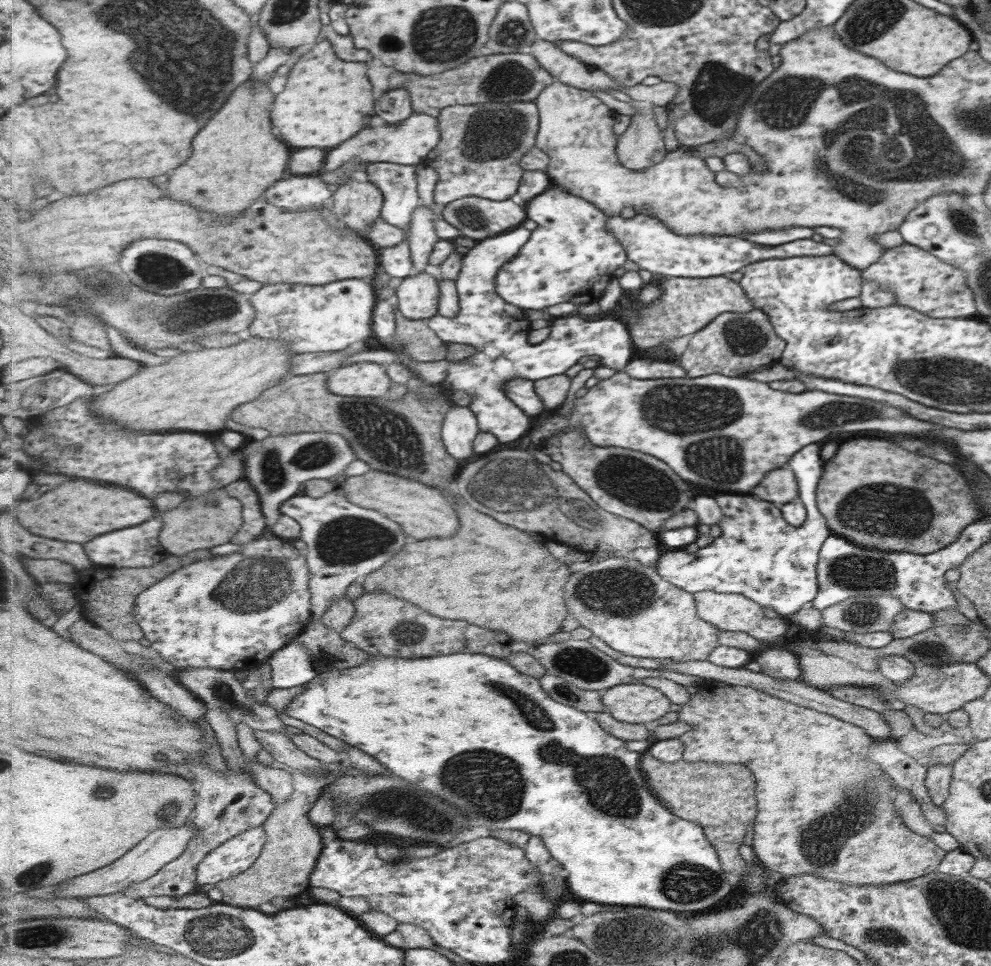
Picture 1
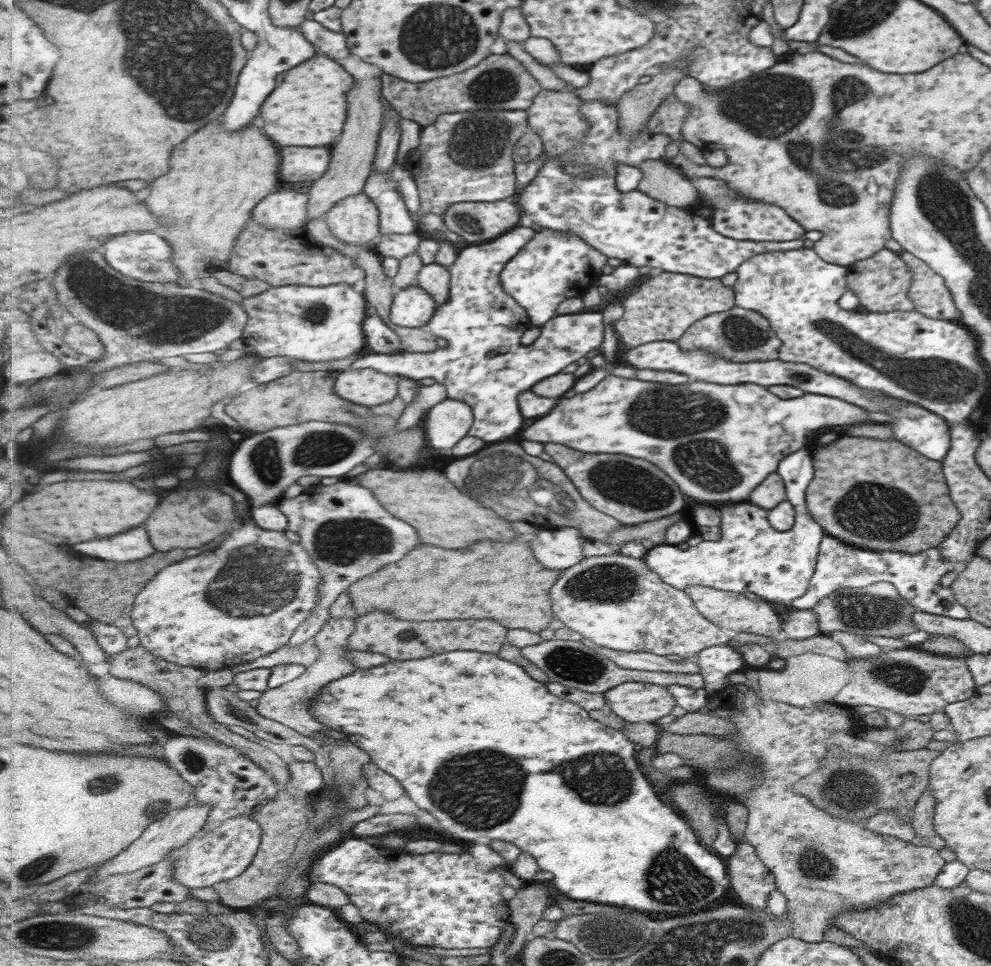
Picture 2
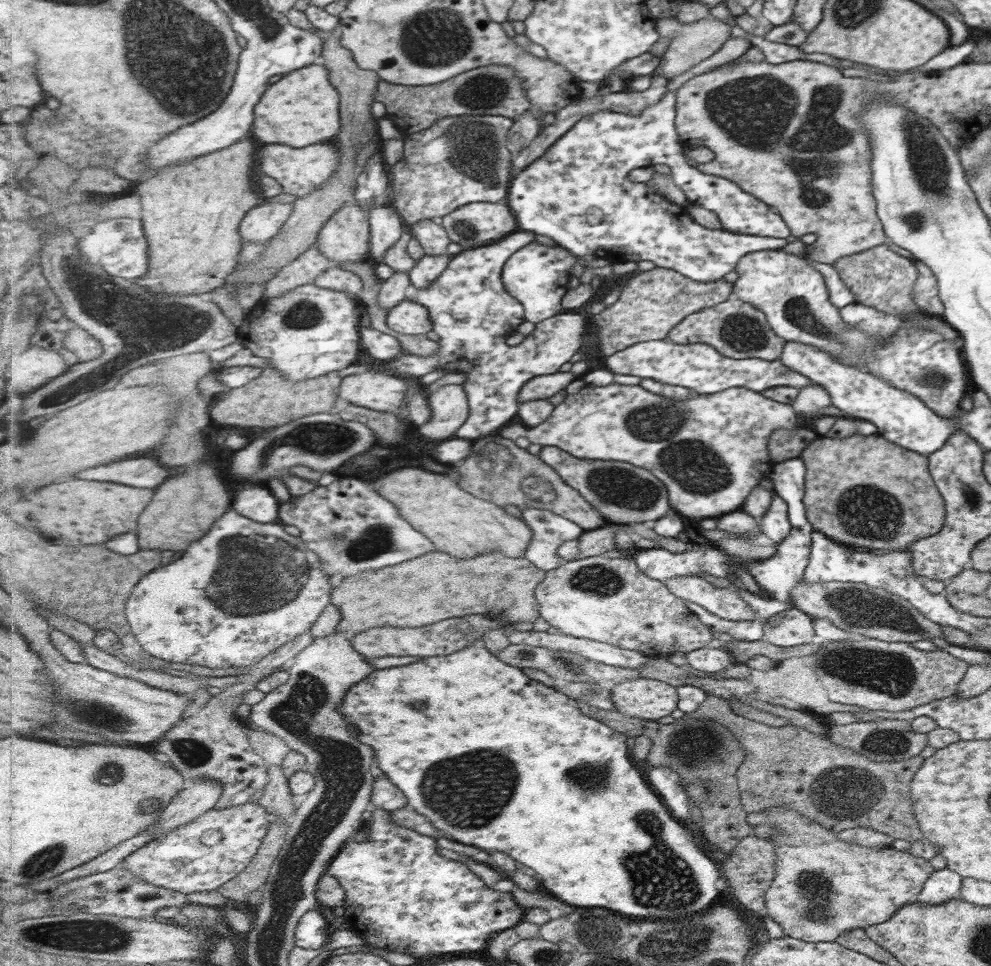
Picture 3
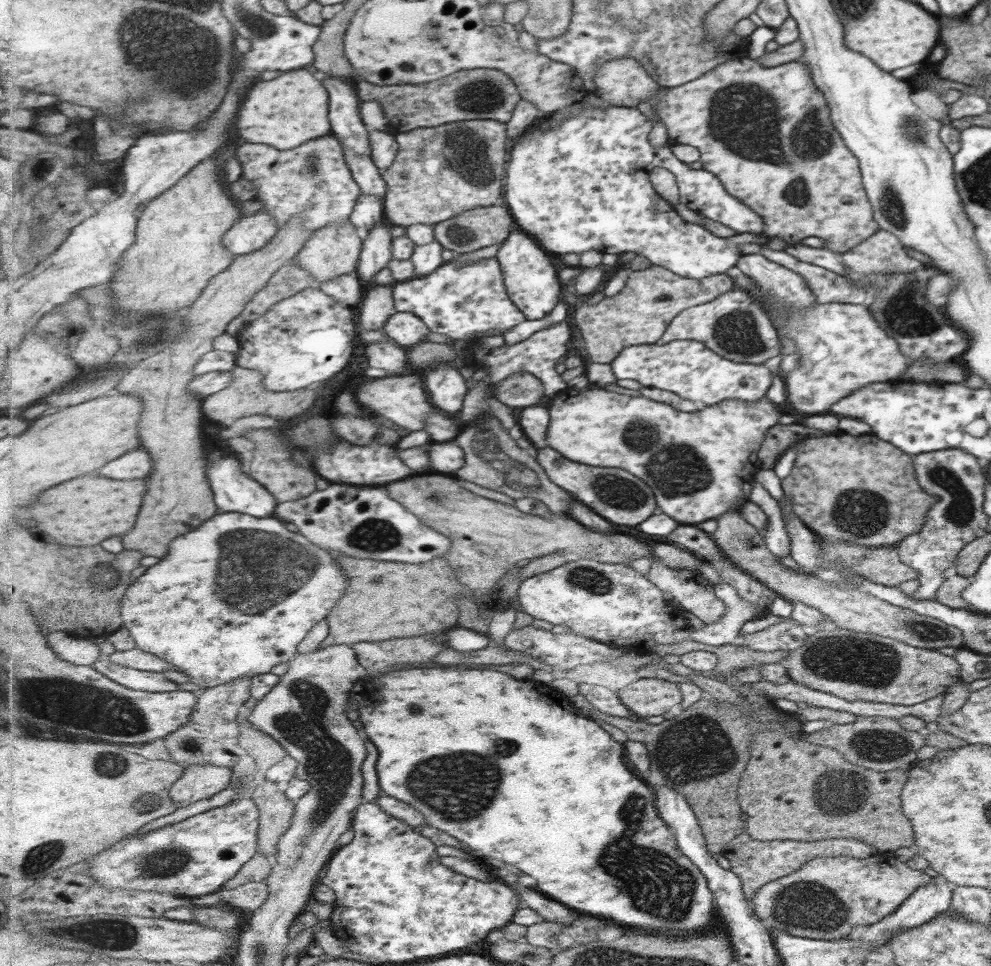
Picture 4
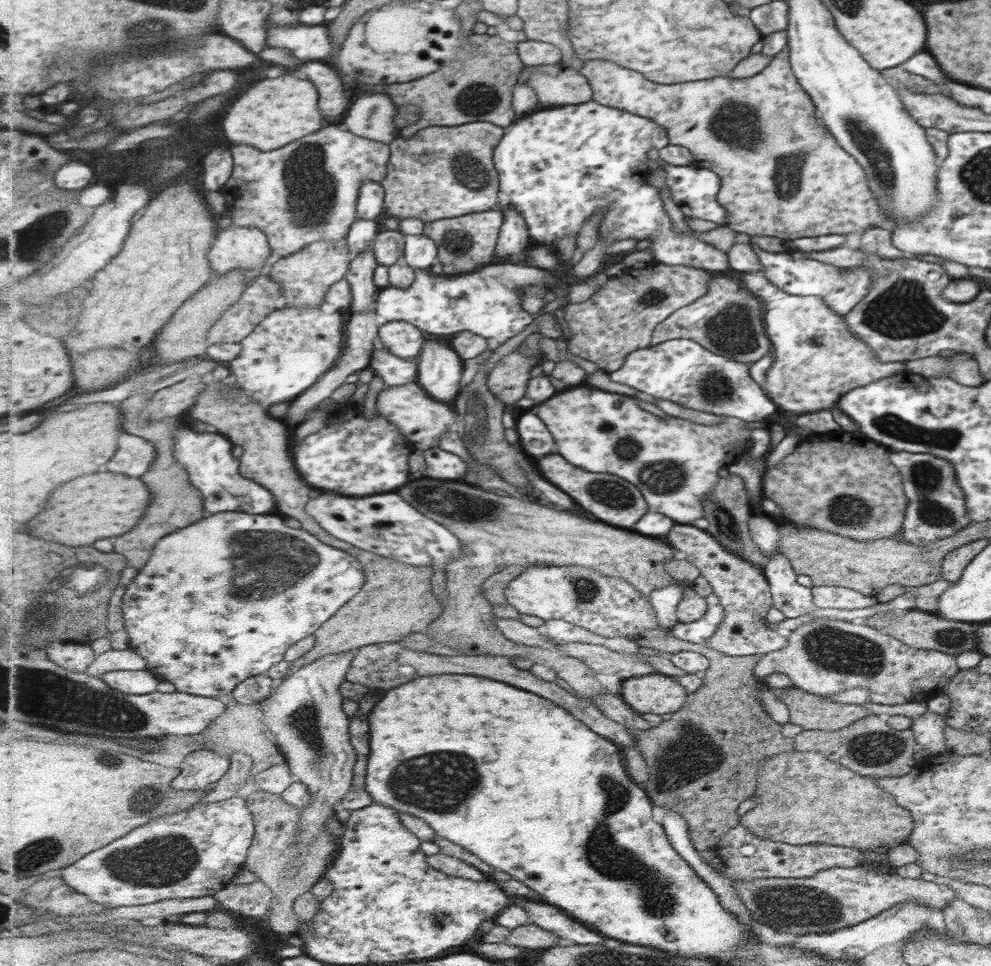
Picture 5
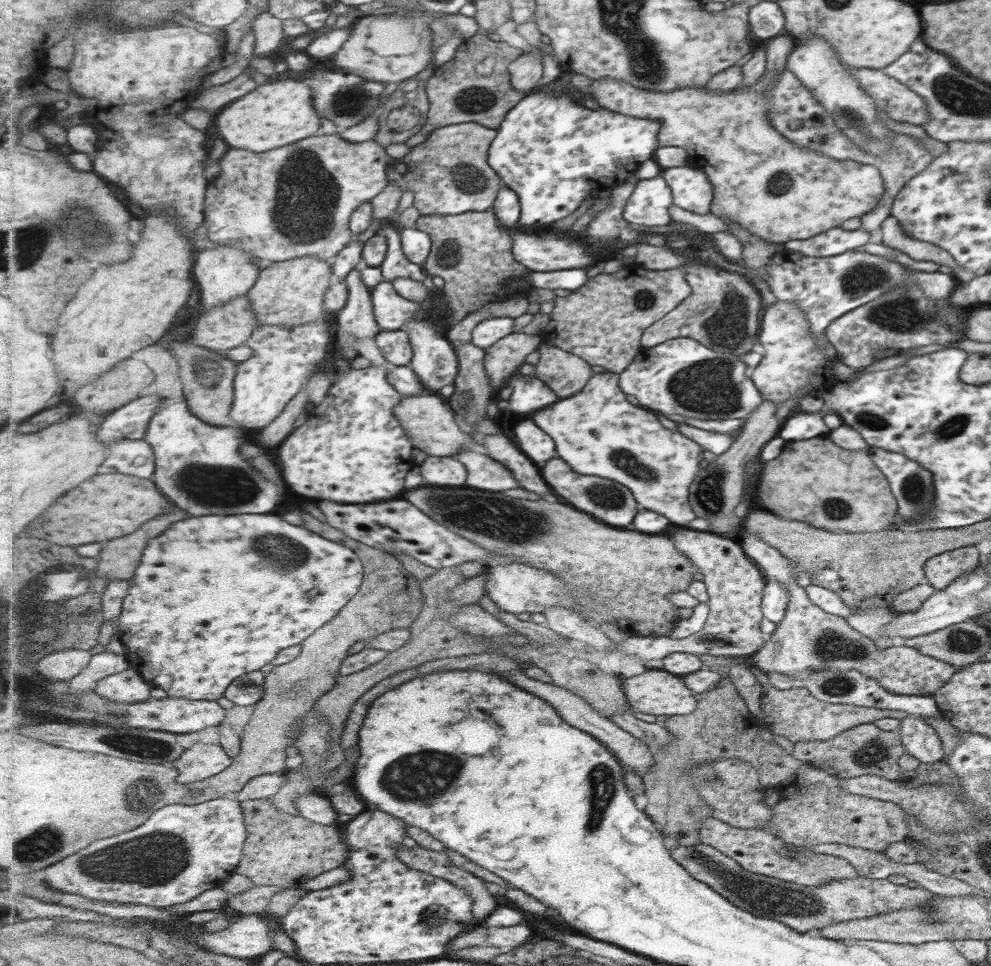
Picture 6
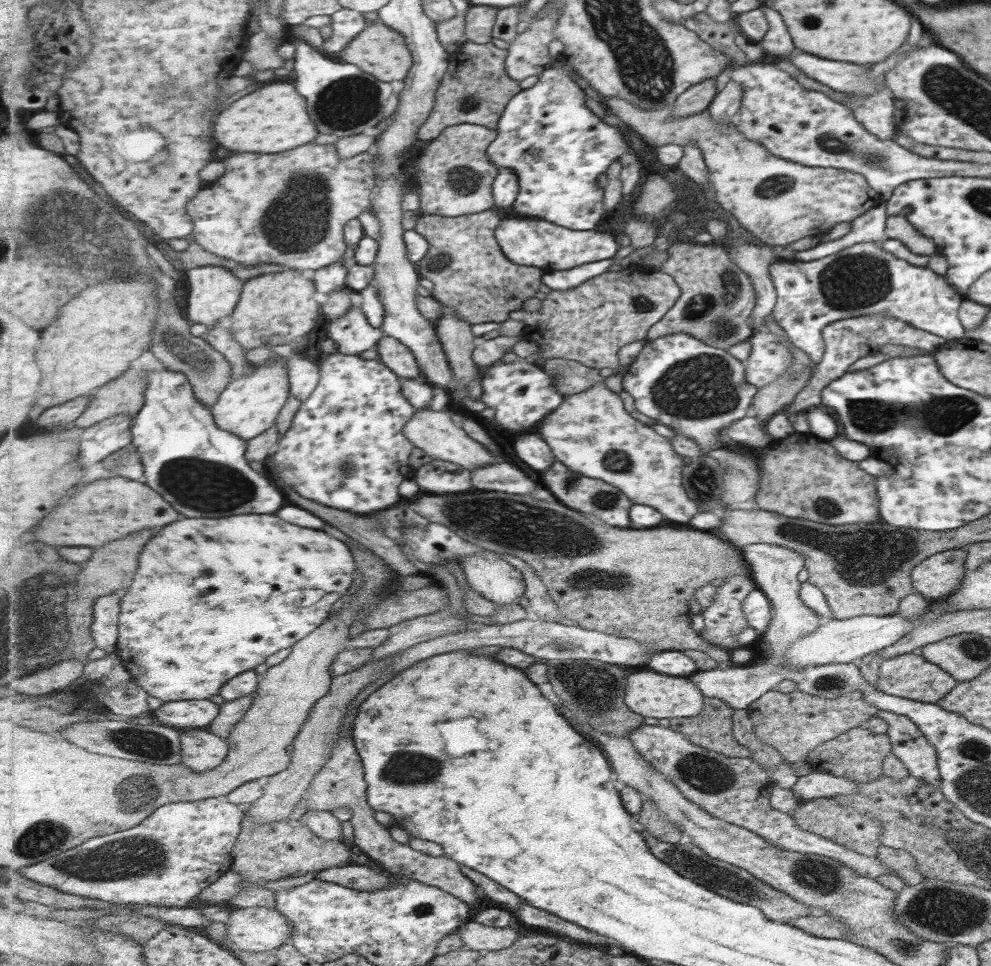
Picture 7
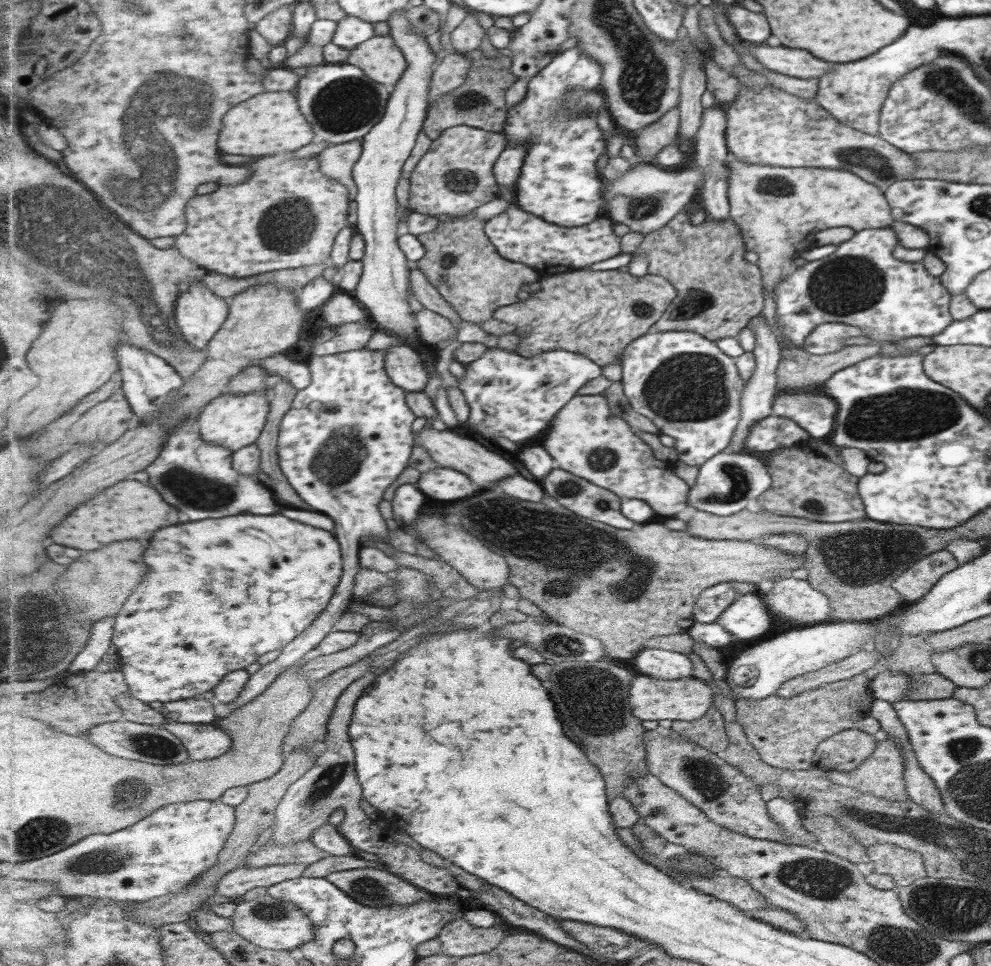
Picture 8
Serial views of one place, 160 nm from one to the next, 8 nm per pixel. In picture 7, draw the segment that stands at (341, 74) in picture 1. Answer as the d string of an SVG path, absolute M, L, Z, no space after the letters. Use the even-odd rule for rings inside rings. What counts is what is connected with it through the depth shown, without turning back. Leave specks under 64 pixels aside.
M274 83L231 104L215 124L215 138L233 152L275 154L311 144L319 136L318 123L307 112L307 100L295 90L295 83Z

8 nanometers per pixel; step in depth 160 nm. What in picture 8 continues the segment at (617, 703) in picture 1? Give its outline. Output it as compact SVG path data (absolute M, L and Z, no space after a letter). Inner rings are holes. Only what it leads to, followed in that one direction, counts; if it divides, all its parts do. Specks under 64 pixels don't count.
M638 674L631 683L630 703L643 720L697 720L712 706L713 691L702 680L683 677L665 681L660 678Z

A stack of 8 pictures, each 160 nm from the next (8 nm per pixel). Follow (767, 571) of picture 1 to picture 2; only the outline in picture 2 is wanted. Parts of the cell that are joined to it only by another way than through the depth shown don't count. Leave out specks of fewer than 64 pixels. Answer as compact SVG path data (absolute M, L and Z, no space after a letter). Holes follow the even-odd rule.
M797 450L795 454L789 454L779 462L777 474L782 478L786 490L786 502L791 504L795 517L793 527L789 530L775 531L769 520L769 511L761 506L755 506L753 502L735 502L734 505L727 503L725 506L718 507L721 514L719 522L720 536L718 541L706 541L695 539L686 550L679 550L676 545L656 545L651 550L647 550L640 541L633 540L624 543L620 553L632 558L645 559L647 566L654 570L659 576L671 586L679 590L687 586L703 586L708 589L723 590L743 594L751 592L760 596L762 600L777 602L789 606L795 598L803 596L809 588L810 578L814 574L814 567L817 565L818 546L824 537L821 526L811 518L810 512L806 509L805 491L807 484L813 478L813 466L811 466L811 456L809 450Z

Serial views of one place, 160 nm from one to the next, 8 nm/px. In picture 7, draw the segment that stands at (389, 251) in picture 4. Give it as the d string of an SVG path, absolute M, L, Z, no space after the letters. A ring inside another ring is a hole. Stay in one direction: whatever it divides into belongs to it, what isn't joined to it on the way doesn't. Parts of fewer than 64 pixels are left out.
M358 302L342 317L329 322L327 337L335 342L337 352L348 355L359 355L373 346L385 336L380 328L373 326L365 311Z

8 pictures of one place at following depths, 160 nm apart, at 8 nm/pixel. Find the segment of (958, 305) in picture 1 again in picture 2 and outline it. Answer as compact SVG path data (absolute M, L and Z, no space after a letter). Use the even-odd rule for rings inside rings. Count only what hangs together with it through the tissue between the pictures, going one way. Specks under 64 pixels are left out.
M901 249L897 254L911 273L906 297L913 303L914 310L927 318L954 322L960 316L960 310L945 288L944 280L925 261L910 252Z

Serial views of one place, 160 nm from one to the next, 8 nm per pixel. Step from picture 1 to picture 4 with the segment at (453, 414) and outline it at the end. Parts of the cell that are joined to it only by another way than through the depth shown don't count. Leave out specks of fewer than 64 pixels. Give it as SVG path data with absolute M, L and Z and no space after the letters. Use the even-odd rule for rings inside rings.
M436 367L421 372L425 378L426 390L434 406L440 412L452 416L463 408L469 392L467 382L458 369Z

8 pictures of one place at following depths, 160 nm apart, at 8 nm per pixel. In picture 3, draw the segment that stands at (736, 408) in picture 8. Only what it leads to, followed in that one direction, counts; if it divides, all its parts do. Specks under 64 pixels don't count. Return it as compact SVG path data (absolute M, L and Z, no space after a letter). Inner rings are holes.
M666 339L638 342L606 358L607 370L617 374L631 374L653 378L665 384L688 388L693 394L713 394L725 389L743 387L760 393L774 386L803 388L814 384L806 376L787 368L779 360L764 361L760 358L727 358L707 343L673 343Z

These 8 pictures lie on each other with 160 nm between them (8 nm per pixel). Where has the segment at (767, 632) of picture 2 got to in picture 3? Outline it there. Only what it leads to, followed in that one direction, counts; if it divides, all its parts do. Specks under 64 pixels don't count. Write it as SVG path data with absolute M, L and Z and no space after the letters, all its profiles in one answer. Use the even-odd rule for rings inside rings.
M678 576L663 580L663 584L671 589L675 597L682 598L692 607L704 608L721 620L756 620L754 610L732 588L716 588L697 576Z

